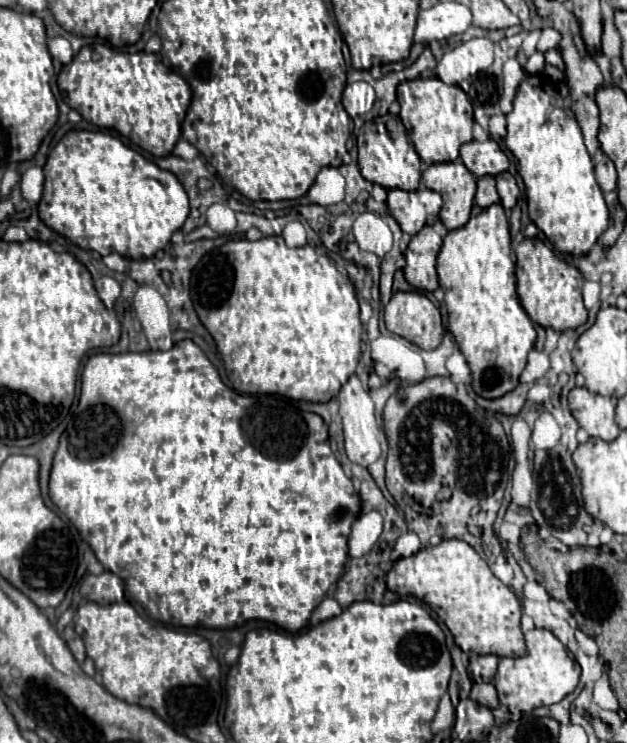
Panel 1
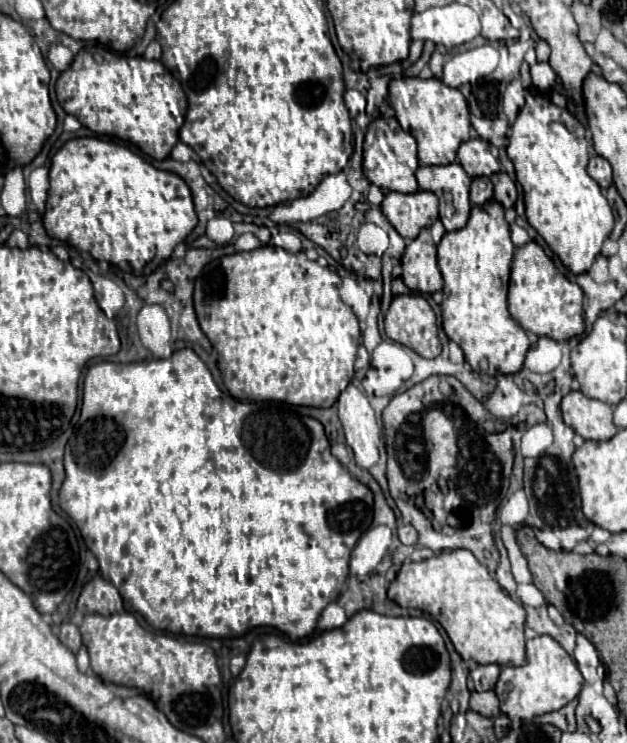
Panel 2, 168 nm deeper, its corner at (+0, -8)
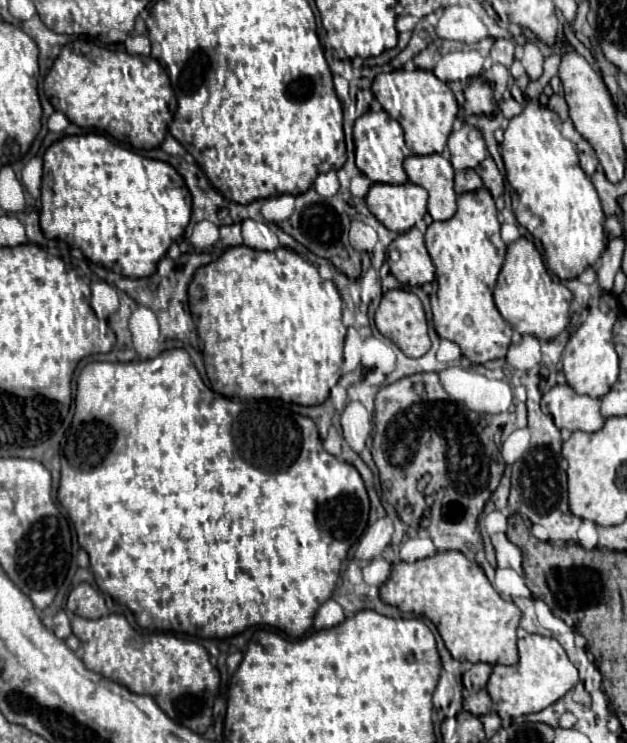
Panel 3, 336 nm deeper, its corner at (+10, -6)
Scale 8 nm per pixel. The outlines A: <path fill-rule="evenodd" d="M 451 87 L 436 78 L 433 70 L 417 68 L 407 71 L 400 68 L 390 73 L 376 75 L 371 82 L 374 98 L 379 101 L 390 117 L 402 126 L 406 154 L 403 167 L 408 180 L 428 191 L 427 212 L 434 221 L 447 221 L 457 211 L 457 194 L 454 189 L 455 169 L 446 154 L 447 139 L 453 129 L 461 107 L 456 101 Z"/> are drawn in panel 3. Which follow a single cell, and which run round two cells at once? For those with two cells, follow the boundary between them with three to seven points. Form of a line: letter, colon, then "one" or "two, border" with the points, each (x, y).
A: two, border (408, 153), (427, 154), (445, 153)

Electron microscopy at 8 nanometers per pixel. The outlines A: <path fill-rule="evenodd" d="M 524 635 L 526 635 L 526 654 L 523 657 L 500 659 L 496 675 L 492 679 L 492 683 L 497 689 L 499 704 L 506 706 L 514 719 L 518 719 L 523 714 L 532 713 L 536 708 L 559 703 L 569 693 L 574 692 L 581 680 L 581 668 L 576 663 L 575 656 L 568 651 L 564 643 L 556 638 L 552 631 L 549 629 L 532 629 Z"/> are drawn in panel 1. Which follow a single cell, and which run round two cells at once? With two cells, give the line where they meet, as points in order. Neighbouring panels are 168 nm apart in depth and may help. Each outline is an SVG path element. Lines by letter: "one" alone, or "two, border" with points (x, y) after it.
A: one

